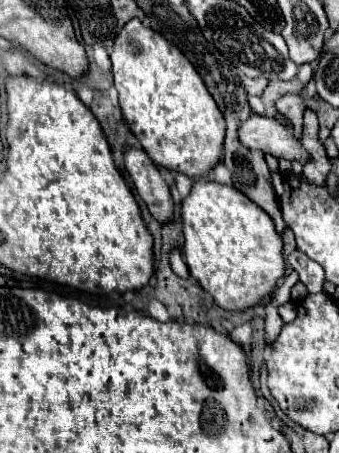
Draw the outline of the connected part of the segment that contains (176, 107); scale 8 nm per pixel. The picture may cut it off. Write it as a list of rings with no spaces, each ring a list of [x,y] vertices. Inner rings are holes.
[[[139,19],[117,35],[111,61],[123,117],[151,161],[187,177],[207,175],[221,161],[225,119],[191,61]]]

